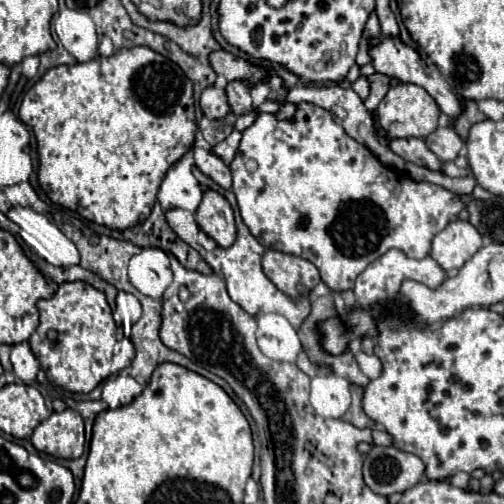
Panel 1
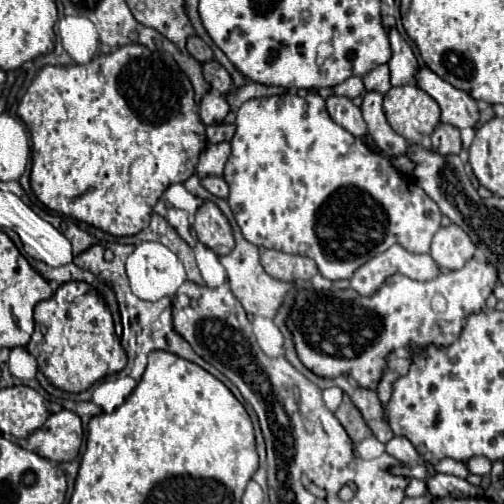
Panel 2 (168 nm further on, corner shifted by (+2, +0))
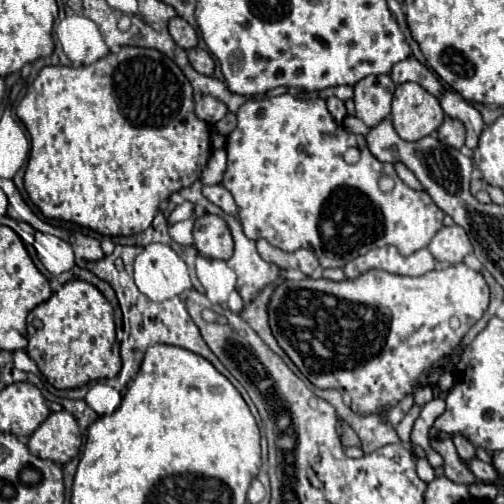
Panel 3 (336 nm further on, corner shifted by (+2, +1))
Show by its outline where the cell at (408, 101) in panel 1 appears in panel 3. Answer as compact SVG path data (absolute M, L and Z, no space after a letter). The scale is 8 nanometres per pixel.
M404 82L396 88L392 100L392 124L402 140L420 140L438 130L444 112L436 96L416 82Z

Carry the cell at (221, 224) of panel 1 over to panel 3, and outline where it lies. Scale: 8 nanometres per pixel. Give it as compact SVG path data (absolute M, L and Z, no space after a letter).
M204 214L194 224L194 246L200 256L228 260L234 252L232 234L220 216Z

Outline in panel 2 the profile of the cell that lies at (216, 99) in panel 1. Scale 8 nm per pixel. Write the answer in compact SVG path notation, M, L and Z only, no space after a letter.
M208 91L200 101L200 119L204 125L220 125L224 123L224 117L228 115L230 105L224 95L218 91Z

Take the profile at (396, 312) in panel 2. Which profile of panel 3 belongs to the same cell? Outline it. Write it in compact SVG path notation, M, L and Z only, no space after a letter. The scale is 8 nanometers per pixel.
M454 264L442 270L430 270L418 278L368 270L354 280L344 278L340 282L326 278L284 280L270 296L268 318L280 348L316 388L346 390L352 398L350 408L354 412L362 416L380 414L384 418L384 412L394 408L398 400L414 394L420 374L428 372L440 358L450 356L462 344L462 338L482 318L486 308L488 284L482 274L466 264Z

